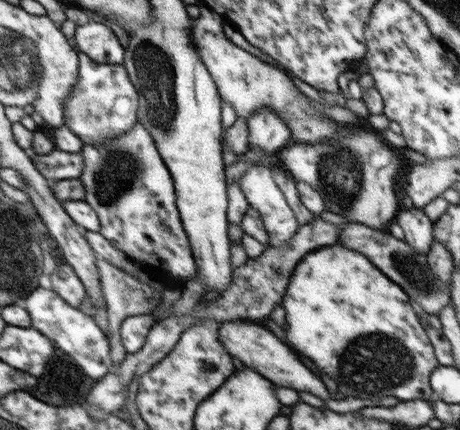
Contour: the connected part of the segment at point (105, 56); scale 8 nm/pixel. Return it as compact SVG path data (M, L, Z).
M89 21L77 26L75 42L80 51L98 64L123 64L126 57L125 48L106 24Z

